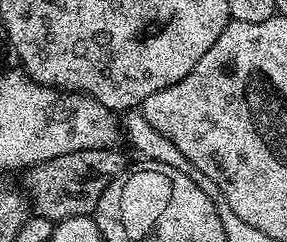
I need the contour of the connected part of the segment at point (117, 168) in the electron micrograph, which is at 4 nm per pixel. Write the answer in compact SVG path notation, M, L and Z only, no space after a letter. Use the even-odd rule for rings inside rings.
M118 146L109 147L87 147L84 151L69 150L61 157L53 157L44 163L37 163L26 172L27 188L26 194L29 196L29 203L32 208L43 218L49 218L54 224L62 219L77 217L78 215L91 215L95 207L101 201L105 189L124 171L128 170L127 155L123 151L118 151Z

